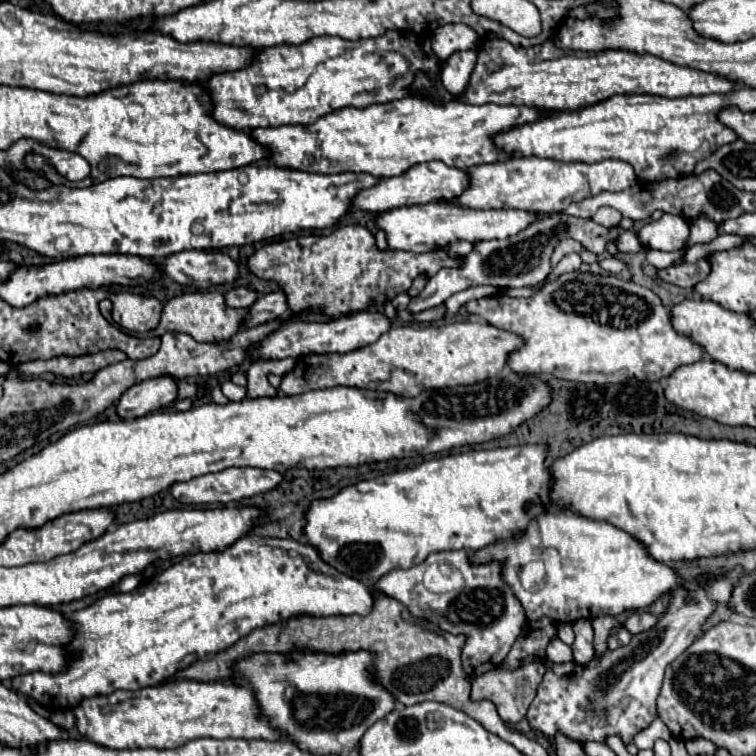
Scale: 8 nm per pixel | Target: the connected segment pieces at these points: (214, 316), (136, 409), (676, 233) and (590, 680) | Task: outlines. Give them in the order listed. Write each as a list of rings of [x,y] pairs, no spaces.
[[[196,291],[184,293],[170,299],[162,309],[158,329],[141,334],[141,337],[162,337],[164,333],[188,333],[196,341],[226,341],[236,335],[248,315],[248,309],[228,307],[224,295],[218,291]]]
[[[170,375],[146,379],[132,385],[118,401],[118,415],[122,419],[136,419],[168,407],[178,397],[178,383]]]
[[[664,213],[658,221],[648,221],[636,233],[638,241],[646,249],[660,249],[660,251],[674,251],[686,245],[690,227],[688,221],[680,215]]]
[[[708,583],[698,589],[676,587],[668,593],[668,607],[658,617],[656,625],[644,633],[632,635],[628,645],[606,649],[602,657],[594,655],[586,665],[578,665],[576,661],[560,665],[546,661],[546,673],[526,713],[530,727],[546,737],[562,733],[580,745],[588,741],[606,743],[610,735],[620,737],[624,745],[632,743],[634,735],[656,719],[656,699],[666,665],[696,641],[704,621],[714,609],[716,601],[708,599]]]

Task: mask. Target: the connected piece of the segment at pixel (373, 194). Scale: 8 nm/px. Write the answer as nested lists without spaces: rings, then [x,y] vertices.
[[[442,161],[416,163],[408,171],[404,171],[402,175],[380,177],[376,185],[358,191],[356,197],[352,199],[352,209],[382,213],[386,209],[396,209],[396,207],[402,207],[402,205],[424,205],[424,203],[430,203],[430,201],[458,197],[466,187],[468,187],[468,177],[466,177],[464,171],[460,171],[456,167],[448,167]]]

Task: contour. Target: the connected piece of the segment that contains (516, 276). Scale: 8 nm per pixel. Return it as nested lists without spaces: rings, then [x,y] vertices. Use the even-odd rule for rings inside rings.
[[[554,213],[554,215],[546,215],[538,221],[534,221],[534,225],[528,225],[526,229],[522,229],[520,233],[508,237],[508,239],[492,239],[492,241],[480,241],[474,245],[474,249],[462,259],[464,263],[460,267],[448,267],[448,269],[440,269],[434,277],[428,279],[426,289],[410,299],[408,311],[410,313],[420,313],[424,309],[432,309],[440,303],[444,303],[450,295],[464,291],[468,287],[476,287],[476,285],[494,285],[494,287],[532,287],[536,283],[540,283],[542,279],[548,277],[550,273],[550,257],[554,247],[566,239],[566,237],[576,237],[588,251],[602,255],[606,251],[606,245],[610,241],[616,241],[620,235],[624,233],[624,229],[620,225],[616,227],[602,227],[598,223],[594,223],[592,219],[580,219],[580,217],[572,217],[566,213]]]

